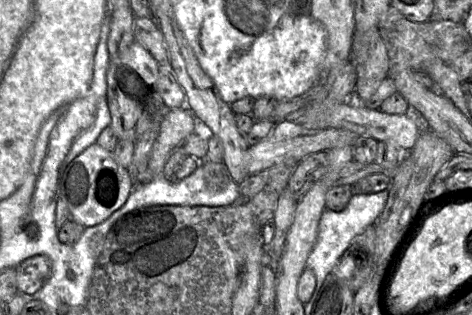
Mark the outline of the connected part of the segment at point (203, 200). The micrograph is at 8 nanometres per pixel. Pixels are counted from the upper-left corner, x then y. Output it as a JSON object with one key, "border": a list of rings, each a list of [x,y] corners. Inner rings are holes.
{"border":[[[199,163],[196,170],[188,177],[176,183],[158,176],[148,181],[138,183],[131,191],[126,202],[116,210],[118,214],[125,215],[135,209],[154,205],[181,205],[181,206],[209,206],[220,207],[233,204],[240,196],[239,184],[231,177],[227,177],[227,184],[221,190],[209,190],[205,178],[203,163]]]}

